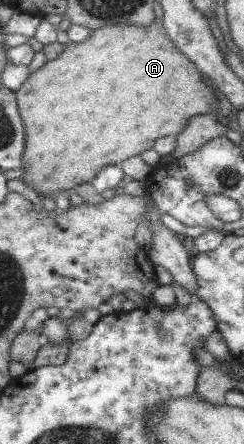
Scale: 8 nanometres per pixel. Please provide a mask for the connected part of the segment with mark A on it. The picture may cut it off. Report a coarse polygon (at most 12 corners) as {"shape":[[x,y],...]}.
{"shape":[[163,18],[70,41],[17,91],[25,182],[76,192],[219,93]]}

